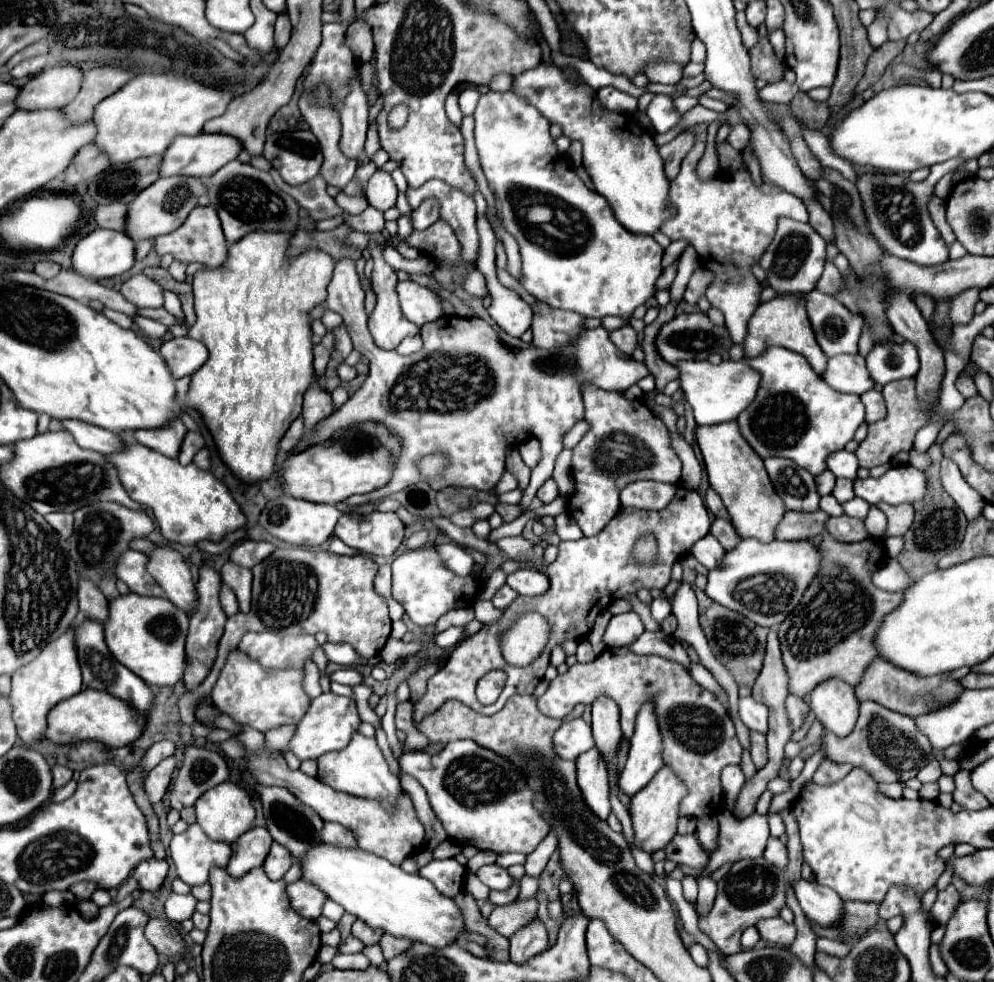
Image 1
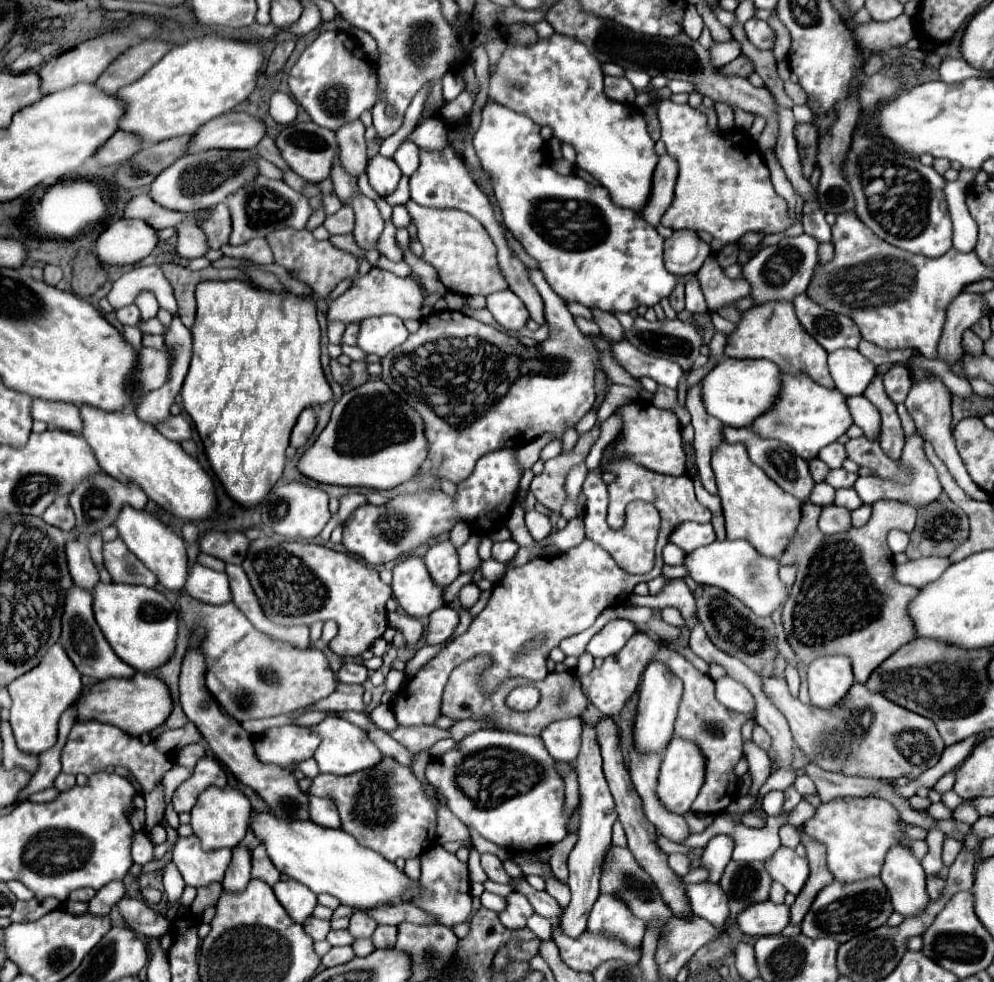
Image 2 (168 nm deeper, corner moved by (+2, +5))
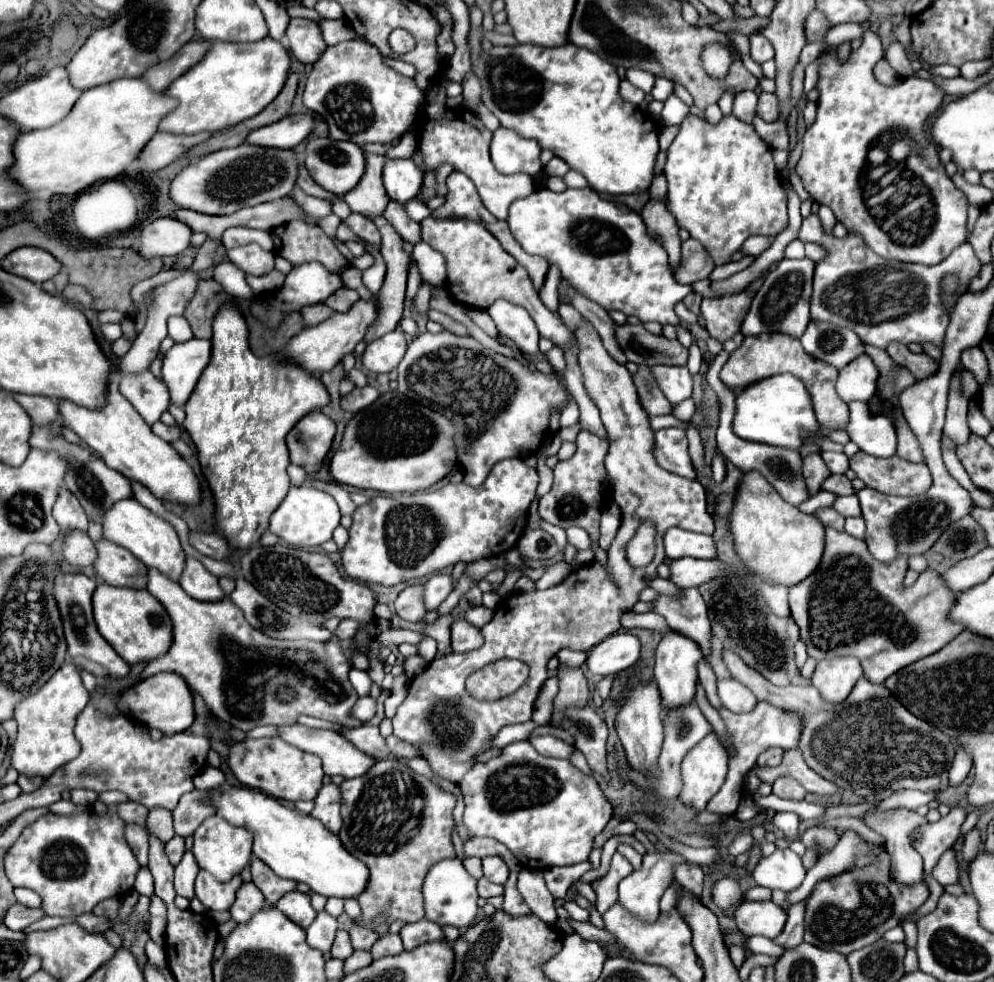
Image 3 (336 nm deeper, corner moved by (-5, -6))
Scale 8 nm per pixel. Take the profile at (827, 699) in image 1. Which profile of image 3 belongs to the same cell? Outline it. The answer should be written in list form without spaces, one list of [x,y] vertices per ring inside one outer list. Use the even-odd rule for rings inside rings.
[[[834,657],[820,661],[812,675],[812,685],[820,691],[826,703],[838,705],[854,689],[856,681],[864,675],[862,665],[854,657]]]

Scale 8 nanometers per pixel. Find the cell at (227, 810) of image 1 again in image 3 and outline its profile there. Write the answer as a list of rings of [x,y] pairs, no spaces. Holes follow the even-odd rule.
[[[220,815],[208,817],[196,831],[194,831],[194,857],[200,869],[212,873],[218,881],[230,881],[234,873],[240,873],[252,857],[252,833],[244,827],[234,827]]]

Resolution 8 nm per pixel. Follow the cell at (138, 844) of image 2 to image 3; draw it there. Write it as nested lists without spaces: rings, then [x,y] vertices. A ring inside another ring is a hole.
[[[138,825],[126,827],[126,841],[142,867],[148,867],[148,831]]]

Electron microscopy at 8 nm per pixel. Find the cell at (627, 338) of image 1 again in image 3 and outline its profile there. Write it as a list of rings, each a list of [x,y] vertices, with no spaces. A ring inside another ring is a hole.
[[[562,281],[562,291],[568,293],[568,297],[572,301],[572,307],[576,311],[580,311],[582,317],[598,331],[606,351],[614,357],[614,361],[618,361],[620,365],[626,365],[628,359],[618,345],[618,339],[616,339],[616,333],[614,333],[616,323],[612,321],[612,317],[600,305],[594,305],[592,301],[586,301],[586,297],[578,297],[578,293],[574,293],[574,289],[570,289],[570,285],[566,285],[566,281]]]

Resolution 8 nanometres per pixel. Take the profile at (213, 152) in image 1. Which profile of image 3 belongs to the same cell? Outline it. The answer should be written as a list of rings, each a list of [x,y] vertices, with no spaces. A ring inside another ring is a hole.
[[[290,115],[272,125],[258,127],[258,129],[250,131],[246,135],[244,143],[256,145],[256,147],[292,149],[308,137],[312,127],[314,127],[314,121],[310,115]]]

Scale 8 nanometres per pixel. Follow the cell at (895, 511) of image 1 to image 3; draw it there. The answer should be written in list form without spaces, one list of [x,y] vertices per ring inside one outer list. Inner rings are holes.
[[[826,527],[824,541],[826,547],[818,569],[798,585],[790,587],[790,611],[796,625],[800,627],[800,637],[806,643],[808,655],[812,659],[822,661],[830,655],[850,655],[860,659],[864,677],[870,683],[884,683],[892,673],[936,653],[962,631],[958,623],[948,621],[948,609],[954,603],[956,593],[950,593],[950,589],[946,589],[938,573],[924,571],[912,587],[906,587],[906,555],[898,555],[896,559],[882,563],[870,555],[866,541],[848,533],[840,533],[832,527]]]

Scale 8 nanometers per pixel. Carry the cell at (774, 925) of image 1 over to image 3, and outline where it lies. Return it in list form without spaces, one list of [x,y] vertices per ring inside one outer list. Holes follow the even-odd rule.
[[[742,901],[736,911],[738,931],[746,937],[762,935],[776,939],[786,925],[786,911],[772,901]]]

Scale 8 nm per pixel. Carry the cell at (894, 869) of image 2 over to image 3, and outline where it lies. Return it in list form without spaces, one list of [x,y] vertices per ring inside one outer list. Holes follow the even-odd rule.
[[[894,809],[874,813],[864,823],[886,837],[886,851],[890,853],[890,877],[906,887],[922,881],[922,855],[912,847],[912,829],[922,823],[922,817],[908,809]]]

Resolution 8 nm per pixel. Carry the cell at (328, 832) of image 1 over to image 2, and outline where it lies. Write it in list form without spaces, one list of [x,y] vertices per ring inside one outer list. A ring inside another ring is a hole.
[[[307,794],[307,796],[309,796],[309,814],[311,814],[313,822],[317,822],[319,826],[325,826],[325,828],[341,828],[339,814],[337,814],[331,798],[319,798],[319,796],[311,796],[311,794]]]

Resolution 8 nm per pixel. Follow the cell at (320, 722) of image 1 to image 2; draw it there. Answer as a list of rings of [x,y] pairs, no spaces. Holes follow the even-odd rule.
[[[287,724],[281,728],[267,728],[253,738],[253,750],[263,764],[275,764],[293,772],[299,762],[313,758],[319,736],[305,726]]]

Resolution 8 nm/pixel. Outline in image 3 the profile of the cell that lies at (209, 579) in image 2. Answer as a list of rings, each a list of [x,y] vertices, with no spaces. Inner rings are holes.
[[[192,557],[186,559],[186,567],[180,579],[180,585],[184,583],[184,591],[196,599],[196,601],[206,601],[206,603],[214,603],[214,601],[222,601],[226,595],[220,589],[218,577],[214,577],[212,573],[208,573],[204,569],[204,565]]]

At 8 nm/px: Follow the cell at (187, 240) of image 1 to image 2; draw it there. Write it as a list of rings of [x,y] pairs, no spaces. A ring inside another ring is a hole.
[[[223,202],[217,204],[211,218],[205,220],[201,228],[209,238],[209,246],[213,250],[221,248],[221,244],[225,244],[229,240],[229,234],[231,234],[231,216],[227,210],[227,204],[223,204]]]

